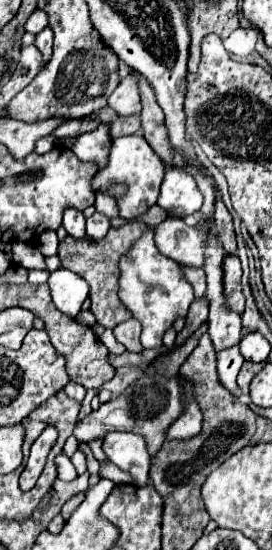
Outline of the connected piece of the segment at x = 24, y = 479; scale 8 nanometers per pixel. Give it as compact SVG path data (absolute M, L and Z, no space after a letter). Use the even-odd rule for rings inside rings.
M48 427L33 443L27 465L19 479L22 491L29 491L34 487L44 469L48 453L55 443L56 429L54 427Z

